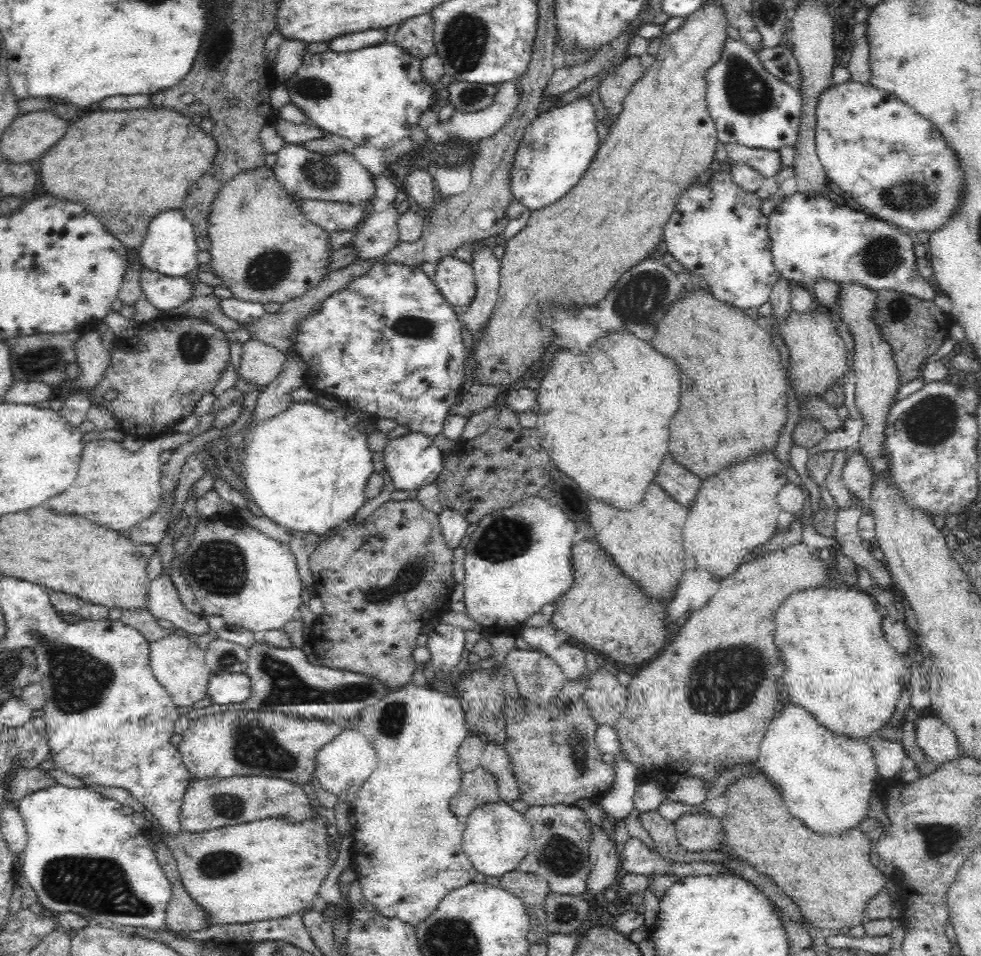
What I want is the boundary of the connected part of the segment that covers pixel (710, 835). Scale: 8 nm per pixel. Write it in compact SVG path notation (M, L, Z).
M700 810L700 812L684 812L673 824L675 834L681 847L691 853L700 851L716 851L726 845L724 827L722 827L722 817L713 816L710 811Z

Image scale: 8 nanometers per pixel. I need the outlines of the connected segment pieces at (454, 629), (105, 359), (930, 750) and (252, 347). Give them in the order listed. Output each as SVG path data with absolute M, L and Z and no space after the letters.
M438 623L433 630L426 632L426 646L431 654L428 665L432 665L438 677L443 679L462 658L466 630L458 625Z
M91 331L76 342L77 366L80 377L74 380L74 390L92 390L108 368L111 352L102 341L102 333Z
M920 716L915 721L916 745L928 759L948 764L960 756L956 735L940 718Z
M257 339L244 343L239 367L235 370L237 379L257 386L272 382L285 365L287 355L274 346Z

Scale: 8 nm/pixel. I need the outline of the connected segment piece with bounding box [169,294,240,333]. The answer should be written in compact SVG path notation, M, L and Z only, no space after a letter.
M210 294L207 297L194 297L188 302L182 304L169 314L172 316L186 316L194 318L203 318L206 322L211 322L218 326L220 330L226 333L234 332L240 328L236 321L229 319L220 311L220 298L216 295Z

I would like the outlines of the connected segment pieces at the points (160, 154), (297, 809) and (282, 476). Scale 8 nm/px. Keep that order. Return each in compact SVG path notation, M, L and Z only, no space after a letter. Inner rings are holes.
M100 110L80 118L75 125L78 132L68 130L52 150L48 150L35 161L40 184L46 194L66 201L80 202L82 206L86 206L127 250L139 248L144 243L148 222L156 214L182 206L182 198L186 196L188 186L192 186L192 182L196 182L210 168L216 154L216 141L211 135L202 132L199 125L194 126L186 116L178 112L162 112L162 118L140 114L138 118L138 110ZM166 128L170 128L172 140L162 142L158 136L166 132Z
M230 776L230 778L195 778L188 783L179 810L181 828L199 833L224 826L240 825L265 819L290 819L294 823L315 816L301 785L270 776Z
M293 402L288 410L282 414L269 418L266 422L258 423L251 431L243 434L243 442L245 442L245 451L240 458L240 470L242 470L241 478L244 478L252 498L255 498L255 503L258 508L270 519L279 526L287 529L288 531L298 531L304 533L317 534L325 536L331 533L336 528L340 528L345 522L352 522L357 510L363 506L368 500L365 495L368 480L374 473L374 463L372 463L372 451L368 446L367 436L360 433L353 426L353 419L348 419L342 413L328 410L324 407L318 407L313 402Z

